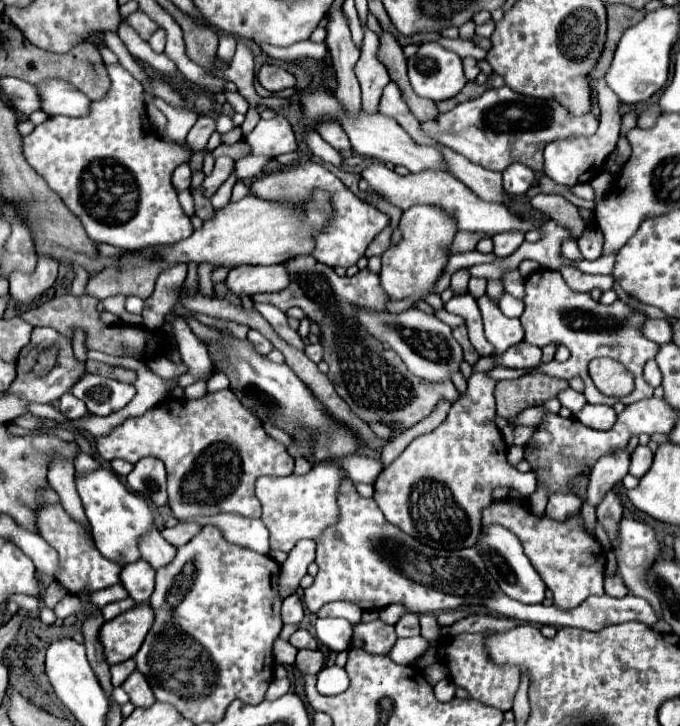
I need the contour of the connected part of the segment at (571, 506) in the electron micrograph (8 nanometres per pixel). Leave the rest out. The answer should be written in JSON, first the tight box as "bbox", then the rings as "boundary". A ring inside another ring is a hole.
{"bbox":[546,493,582,521],"boundary":[[[554,493],[548,498],[546,516],[556,521],[565,521],[572,513],[578,513],[582,500],[573,494]]]}

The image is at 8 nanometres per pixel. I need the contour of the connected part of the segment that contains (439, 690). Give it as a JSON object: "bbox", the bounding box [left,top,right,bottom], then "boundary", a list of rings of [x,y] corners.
{"bbox":[434,678,456,702],"boundary":[[[444,678],[440,680],[436,686],[434,686],[434,694],[440,702],[448,702],[454,698],[454,692],[456,692],[456,684],[450,680],[450,678]]]}

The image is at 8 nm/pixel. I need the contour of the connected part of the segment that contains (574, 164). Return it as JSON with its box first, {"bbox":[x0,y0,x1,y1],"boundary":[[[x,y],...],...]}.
{"bbox":[544,78,621,186],"boundary":[[[604,78],[598,80],[598,104],[600,104],[600,126],[596,130],[596,134],[592,136],[582,136],[582,138],[566,138],[566,140],[556,140],[556,142],[550,142],[544,150],[544,174],[550,176],[554,182],[558,184],[566,184],[566,186],[576,186],[576,184],[582,184],[582,182],[590,182],[594,176],[598,176],[604,168],[604,162],[606,158],[614,152],[616,148],[620,128],[621,128],[621,115],[618,114],[618,96],[606,88],[606,82]]]}

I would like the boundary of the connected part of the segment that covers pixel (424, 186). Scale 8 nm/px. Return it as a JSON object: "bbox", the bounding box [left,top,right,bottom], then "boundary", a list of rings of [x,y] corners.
{"bbox":[362,162,532,236],"boundary":[[[380,162],[380,164],[372,164],[370,168],[366,168],[362,172],[362,178],[368,180],[370,190],[374,190],[384,200],[392,202],[394,206],[398,206],[402,210],[408,210],[414,204],[436,204],[436,206],[442,206],[446,212],[450,212],[456,218],[460,230],[470,230],[470,232],[482,230],[482,232],[492,234],[492,236],[500,234],[500,232],[508,232],[508,230],[520,230],[520,232],[532,230],[530,222],[524,222],[522,218],[512,216],[506,206],[484,202],[466,184],[462,184],[458,178],[454,178],[452,174],[446,174],[446,172],[424,170],[420,174],[400,176],[394,170],[390,170],[386,164]]]}

